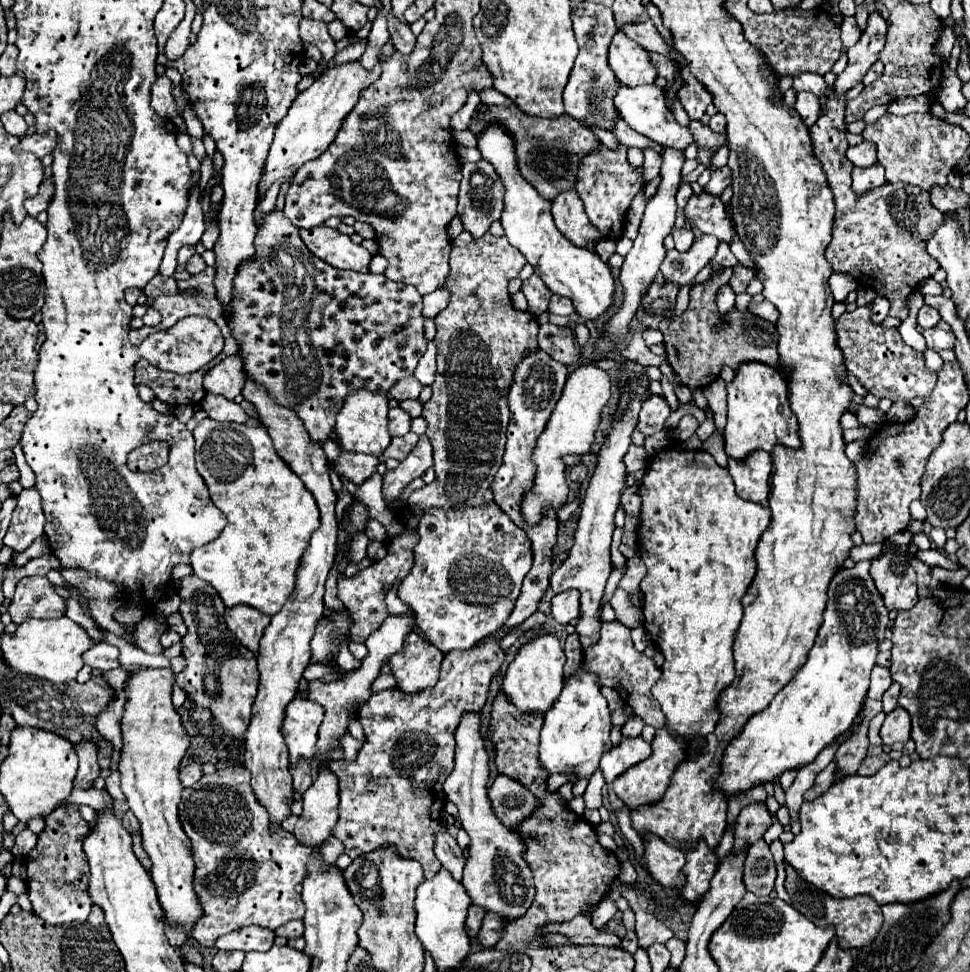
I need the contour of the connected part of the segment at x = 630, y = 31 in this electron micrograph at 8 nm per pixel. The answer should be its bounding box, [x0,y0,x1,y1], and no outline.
[621,22,671,56]

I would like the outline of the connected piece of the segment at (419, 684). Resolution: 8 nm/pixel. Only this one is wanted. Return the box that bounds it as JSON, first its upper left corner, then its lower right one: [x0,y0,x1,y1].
[389,632,443,692]

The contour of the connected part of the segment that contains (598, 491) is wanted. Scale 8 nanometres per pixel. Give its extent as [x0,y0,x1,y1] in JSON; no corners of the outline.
[551,388,649,648]

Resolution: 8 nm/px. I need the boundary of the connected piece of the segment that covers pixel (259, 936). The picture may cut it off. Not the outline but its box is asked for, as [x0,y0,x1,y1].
[213,926,275,950]

